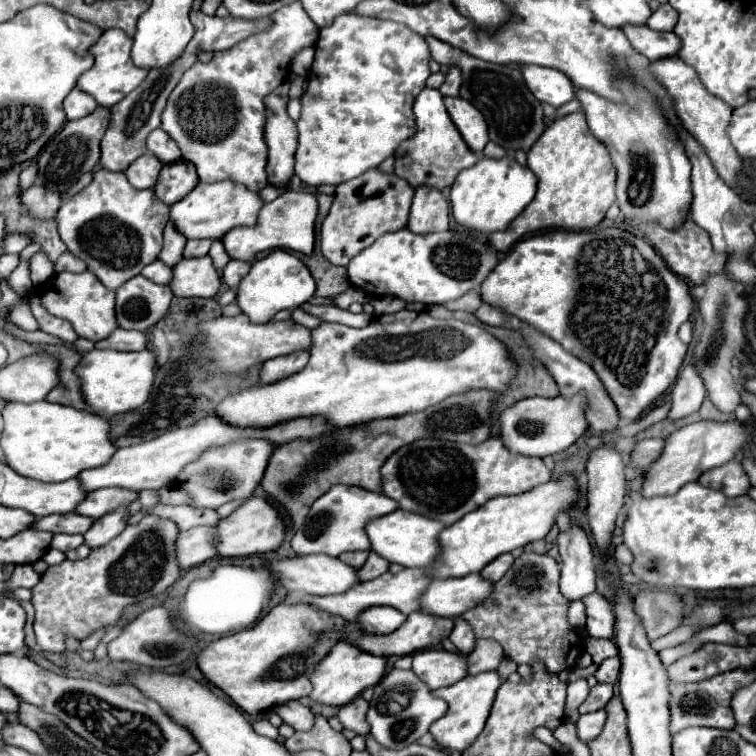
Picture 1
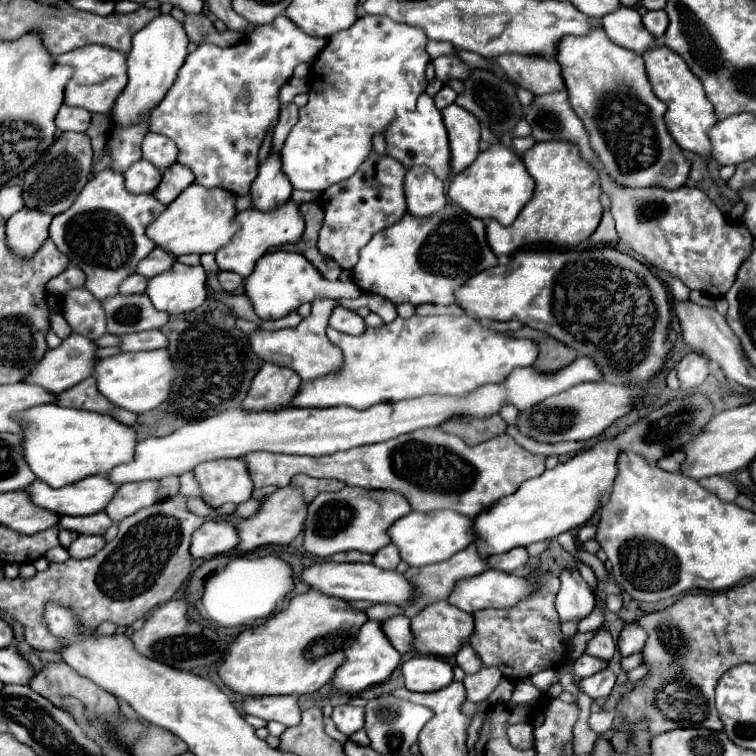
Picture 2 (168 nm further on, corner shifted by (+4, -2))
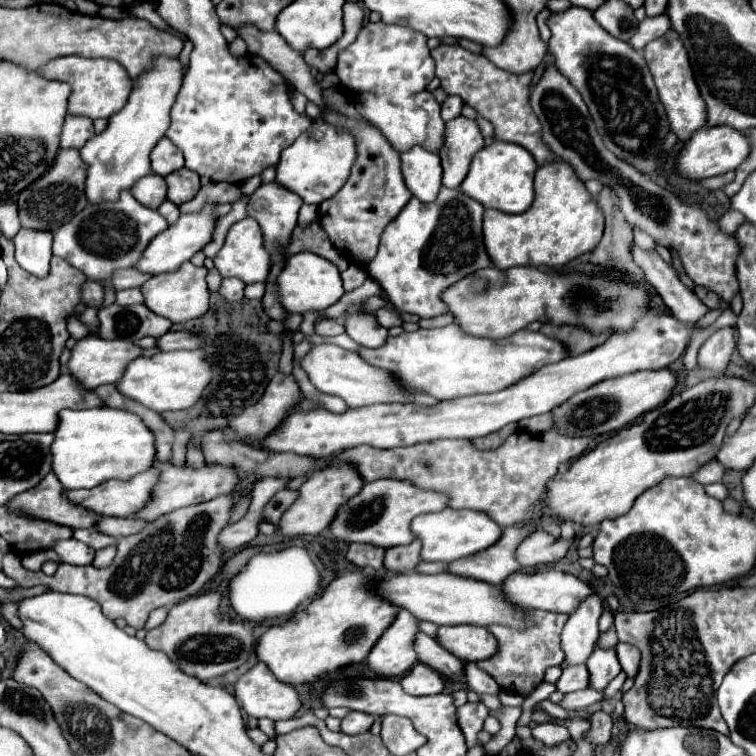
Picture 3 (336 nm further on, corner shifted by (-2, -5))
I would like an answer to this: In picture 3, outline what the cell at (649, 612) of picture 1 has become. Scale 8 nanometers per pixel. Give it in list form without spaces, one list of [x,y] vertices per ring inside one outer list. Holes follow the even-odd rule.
[[[618,643],[616,655],[618,655],[618,661],[620,661],[626,677],[636,677],[638,665],[640,665],[640,651],[630,643]]]

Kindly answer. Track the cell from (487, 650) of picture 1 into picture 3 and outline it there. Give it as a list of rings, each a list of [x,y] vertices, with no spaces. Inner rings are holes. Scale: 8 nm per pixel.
[[[466,703],[456,709],[456,717],[458,717],[458,727],[466,737],[466,745],[468,747],[478,745],[476,735],[482,729],[484,719],[488,717],[486,705],[484,703]]]

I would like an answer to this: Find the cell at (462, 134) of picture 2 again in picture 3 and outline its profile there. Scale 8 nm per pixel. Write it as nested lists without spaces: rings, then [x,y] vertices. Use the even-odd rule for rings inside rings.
[[[456,117],[446,123],[444,145],[440,149],[442,169],[446,175],[442,177],[442,185],[456,189],[468,175],[468,167],[472,157],[484,147],[484,137],[476,125],[476,121],[466,117]]]

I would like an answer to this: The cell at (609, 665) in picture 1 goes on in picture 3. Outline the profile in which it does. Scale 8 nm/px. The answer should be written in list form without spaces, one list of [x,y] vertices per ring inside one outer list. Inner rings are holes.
[[[582,689],[582,691],[574,691],[564,695],[564,699],[558,703],[560,707],[564,707],[566,711],[578,711],[584,709],[596,701],[602,701],[602,691],[594,691],[594,689]]]

